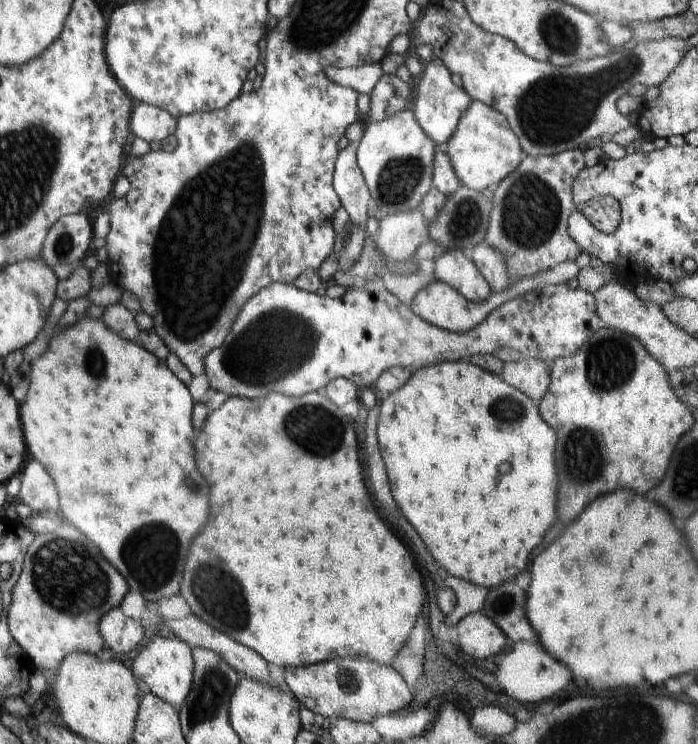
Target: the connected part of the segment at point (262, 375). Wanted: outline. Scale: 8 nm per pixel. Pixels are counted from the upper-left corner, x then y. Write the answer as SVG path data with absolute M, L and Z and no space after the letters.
M274 282L274 284L266 286L266 288L260 290L258 294L255 294L246 301L246 304L244 304L234 318L232 328L228 331L222 344L218 346L216 350L212 350L210 354L206 355L204 361L204 373L210 384L211 392L224 392L224 394L229 397L256 399L266 396L270 391L276 391L290 396L302 396L302 394L306 394L306 392L322 391L324 386L330 382L330 379L336 377L344 377L346 380L350 380L350 382L355 384L358 389L370 388L376 384L380 374L390 367L408 367L415 370L421 369L425 366L432 366L433 364L440 364L441 362L468 361L468 358L473 354L481 353L494 355L496 348L500 347L513 348L521 353L527 353L532 356L532 358L540 358L540 360L544 360L544 362L552 362L552 360L554 361L556 358L566 358L566 356L576 354L576 352L580 350L582 344L590 338L590 335L594 334L595 330L605 326L602 319L598 316L596 309L596 300L594 300L593 293L586 292L586 290L582 290L579 286L576 288L570 288L567 283L560 283L557 285L546 284L543 287L540 286L540 288L522 291L521 293L514 295L514 298L503 302L500 306L497 306L491 311L487 311L484 322L478 324L478 326L476 326L474 330L470 330L468 334L454 334L454 332L440 330L438 326L433 326L429 322L420 319L417 314L414 314L413 311L410 310L409 306L402 304L402 302L400 302L400 300L398 300L398 298L396 298L396 296L394 296L394 294L388 289L368 291L351 286L347 288L341 299L332 299L328 297L328 295L319 296L317 293L302 290L296 287L294 283L284 284L282 282Z

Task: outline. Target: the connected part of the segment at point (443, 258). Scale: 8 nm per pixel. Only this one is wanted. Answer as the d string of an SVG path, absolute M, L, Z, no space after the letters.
M461 250L441 252L434 260L436 274L434 280L452 286L466 302L486 305L488 298L494 294L467 252Z

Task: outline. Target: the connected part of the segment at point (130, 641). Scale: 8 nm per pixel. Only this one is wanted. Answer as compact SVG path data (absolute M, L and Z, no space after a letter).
M120 607L104 613L99 620L99 631L103 642L115 654L128 654L141 647L144 627L141 622L128 618Z

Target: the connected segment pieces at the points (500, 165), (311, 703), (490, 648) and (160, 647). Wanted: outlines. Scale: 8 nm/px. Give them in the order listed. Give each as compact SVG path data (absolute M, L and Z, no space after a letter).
M476 99L470 100L470 106L460 116L452 136L443 149L458 182L477 191L494 188L520 166L525 156L518 144L518 138L507 124L506 117L486 102Z
M332 658L310 666L286 666L284 678L298 704L324 718L372 723L377 716L404 710L415 699L409 686L392 665L382 666L368 658Z
M482 611L464 616L457 629L462 650L478 658L488 658L502 652L508 642L508 637Z
M156 636L134 659L132 672L136 679L146 682L154 696L178 711L193 686L194 660L191 648L174 636Z

